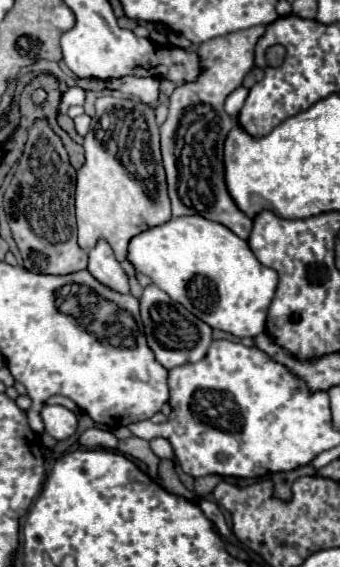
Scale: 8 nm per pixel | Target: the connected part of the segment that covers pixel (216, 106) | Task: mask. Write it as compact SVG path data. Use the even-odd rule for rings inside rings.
M254 26L220 38L212 38L198 46L204 72L196 82L180 84L170 96L170 114L160 126L162 158L168 176L168 192L172 200L174 216L204 216L212 222L220 222L232 230L238 238L248 238L252 232L252 220L244 216L224 184L224 164L222 164L222 144L230 128L232 118L224 112L224 100L230 92L242 86L244 76L254 68L254 48L258 38L264 36L266 26ZM210 106L210 108L200 108Z

